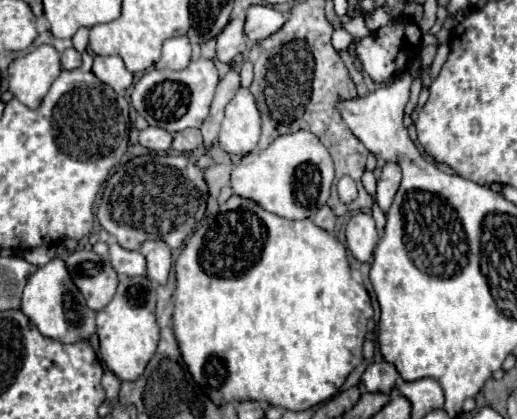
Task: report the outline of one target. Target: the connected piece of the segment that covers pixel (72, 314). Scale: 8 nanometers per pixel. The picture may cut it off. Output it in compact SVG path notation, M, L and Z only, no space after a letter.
M62 258L50 260L46 266L40 266L30 278L24 288L22 296L22 308L20 308L30 322L46 336L62 344L76 344L76 342L88 342L92 334L96 332L96 314L84 304L84 298L80 296L80 290L72 286L72 278L68 276L68 270L64 268Z

